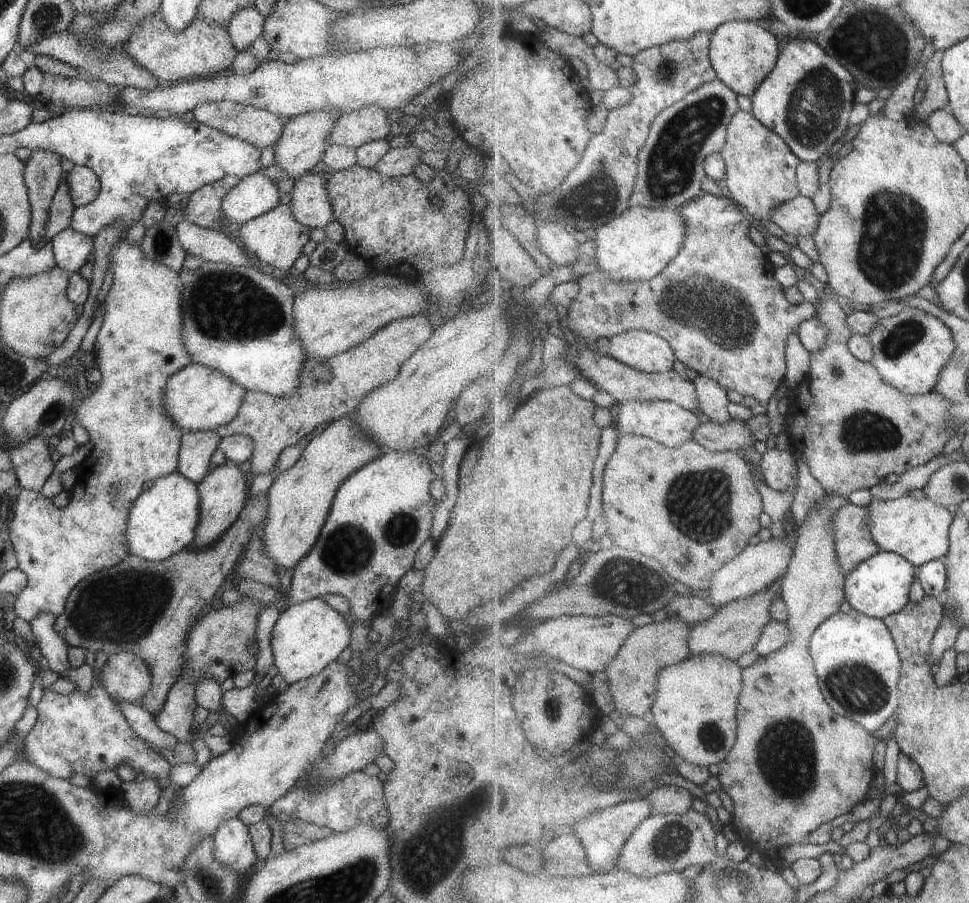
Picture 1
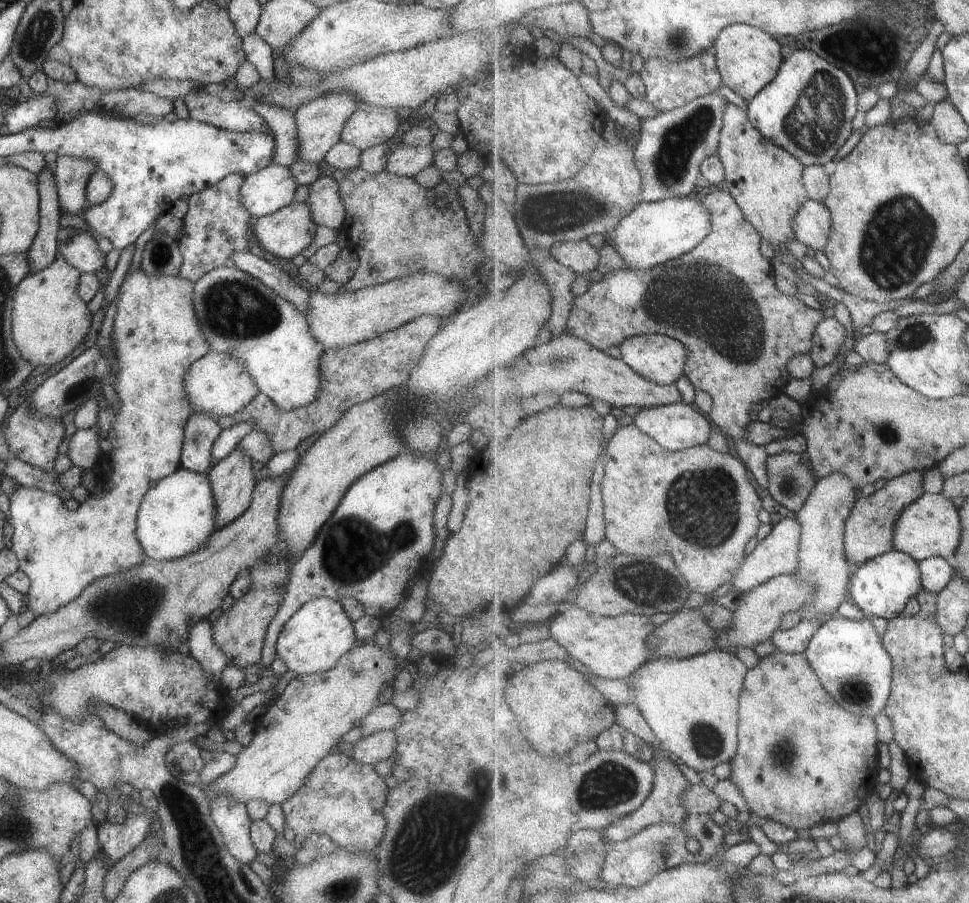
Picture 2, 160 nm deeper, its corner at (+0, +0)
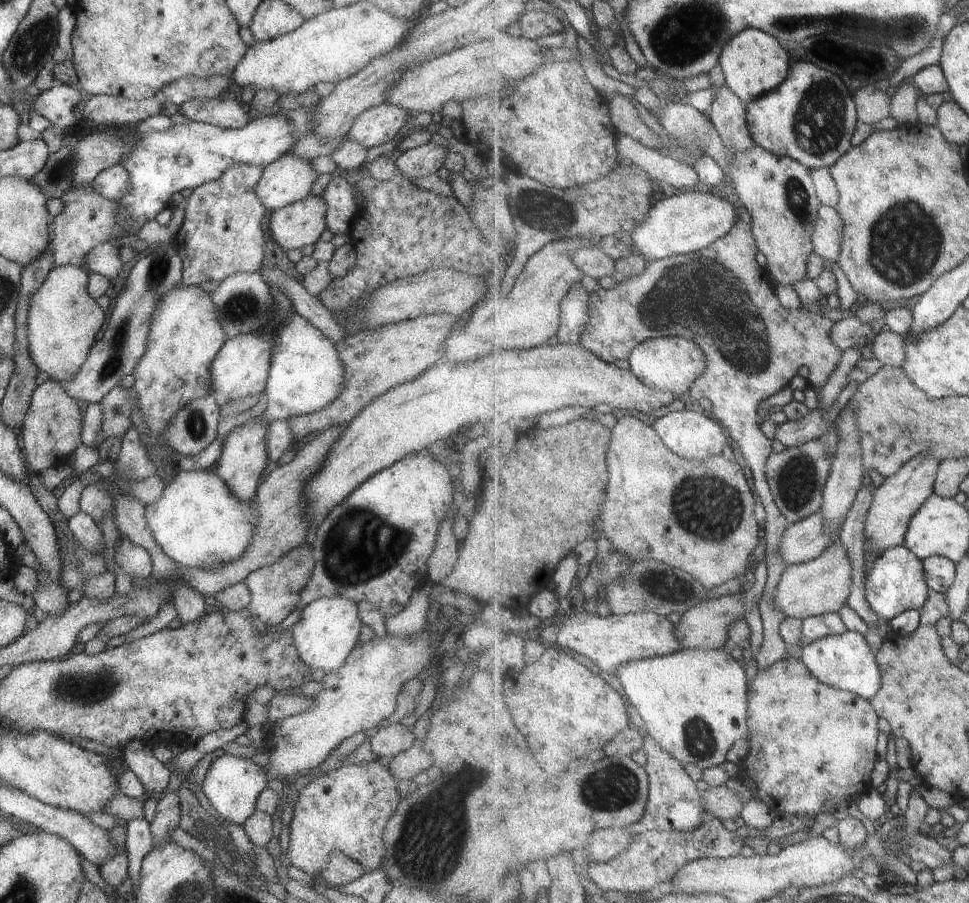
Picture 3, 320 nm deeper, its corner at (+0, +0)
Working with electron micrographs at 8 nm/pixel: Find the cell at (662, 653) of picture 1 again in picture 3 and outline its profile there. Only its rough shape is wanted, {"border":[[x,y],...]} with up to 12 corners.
{"border":[[739,595],[701,601],[682,615],[685,649],[723,649],[745,618]]}

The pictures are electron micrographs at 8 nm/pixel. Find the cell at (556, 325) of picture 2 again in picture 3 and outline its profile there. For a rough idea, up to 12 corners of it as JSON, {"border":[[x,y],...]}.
{"border":[[579,282],[561,302],[558,340],[579,345],[592,293]]}

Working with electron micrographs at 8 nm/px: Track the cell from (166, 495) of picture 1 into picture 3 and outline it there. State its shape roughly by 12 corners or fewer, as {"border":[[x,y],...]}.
{"border":[[211,470],[177,472],[142,505],[153,544],[219,570],[258,510]]}

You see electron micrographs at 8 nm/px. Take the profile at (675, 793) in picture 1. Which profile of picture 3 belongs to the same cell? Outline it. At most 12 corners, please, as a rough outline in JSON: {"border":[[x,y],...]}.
{"border":[[724,785],[701,796],[708,814],[736,819],[745,808],[741,796]]}

